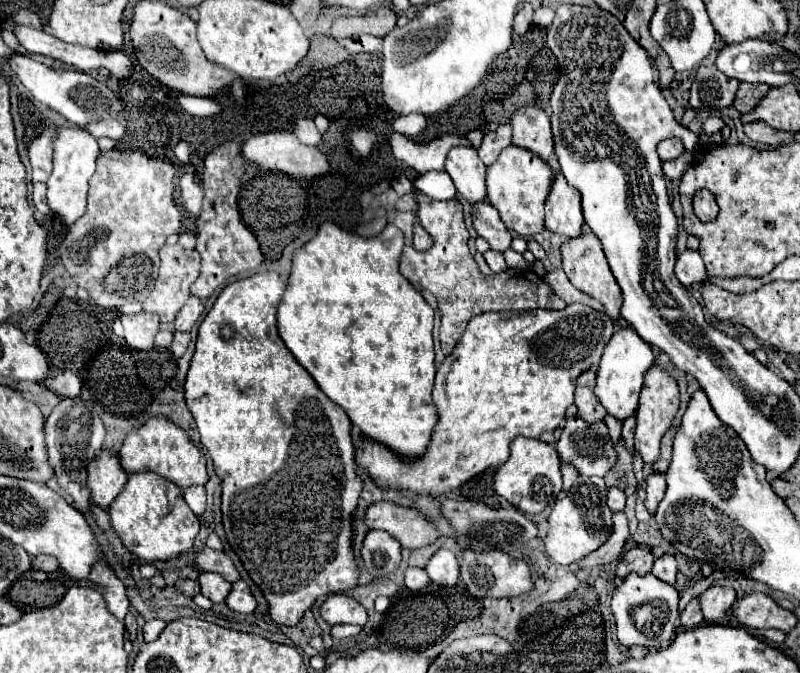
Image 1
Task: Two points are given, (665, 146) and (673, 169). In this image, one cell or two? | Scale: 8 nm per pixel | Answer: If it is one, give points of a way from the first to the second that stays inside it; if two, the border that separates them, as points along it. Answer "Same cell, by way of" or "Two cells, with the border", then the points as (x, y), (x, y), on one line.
Two cells, with the border (663, 162), (675, 161), (676, 159), (678, 159), (678, 157), (681, 157), (685, 153), (685, 150), (687, 148)

